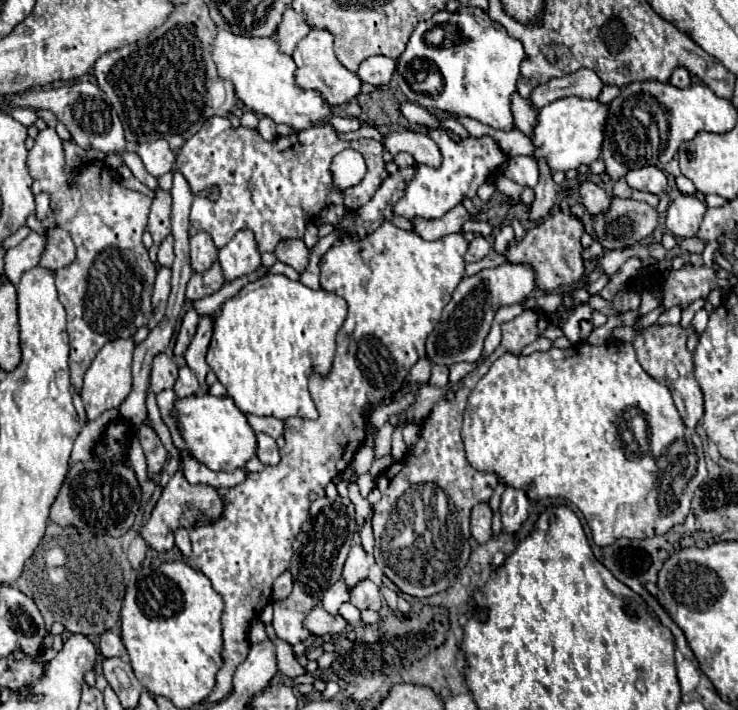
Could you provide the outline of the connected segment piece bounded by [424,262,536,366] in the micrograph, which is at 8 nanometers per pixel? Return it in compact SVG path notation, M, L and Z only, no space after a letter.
M500 264L496 268L486 268L476 276L466 276L456 286L452 300L442 312L440 322L436 324L434 332L428 334L426 340L426 358L432 364L446 364L452 362L478 362L484 348L484 338L490 332L494 314L502 306L520 304L532 290L534 284L534 270L526 264Z

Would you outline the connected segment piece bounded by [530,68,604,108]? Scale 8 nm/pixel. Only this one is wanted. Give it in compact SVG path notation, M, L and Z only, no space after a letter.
M582 68L574 74L568 74L564 78L554 78L550 82L538 86L530 96L530 102L536 108L542 108L542 106L546 106L558 98L566 98L566 96L598 98L602 88L604 88L604 82L600 82L600 76L594 70Z

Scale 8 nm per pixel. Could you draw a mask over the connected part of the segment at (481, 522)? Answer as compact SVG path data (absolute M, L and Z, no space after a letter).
M480 502L480 506L472 508L470 528L472 528L472 536L476 538L476 542L486 542L490 538L492 534L490 522L492 522L492 510L486 502Z

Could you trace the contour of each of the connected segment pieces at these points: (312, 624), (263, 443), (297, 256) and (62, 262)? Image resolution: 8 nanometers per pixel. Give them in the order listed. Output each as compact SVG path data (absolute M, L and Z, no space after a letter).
M316 606L312 608L306 618L304 618L304 628L310 632L310 634L316 634L316 636L324 636L324 634L338 634L346 628L346 620L342 616L332 616L328 614L324 608Z
M256 434L256 456L262 464L274 466L280 462L280 454L278 454L278 446L276 442L268 436L268 434Z
M284 240L274 250L276 258L288 266L292 266L298 272L304 272L308 264L308 248L302 240Z
M58 226L54 230L48 230L46 238L48 238L48 248L42 256L40 266L60 270L64 266L70 266L76 260L76 248L72 244L70 234L64 228Z

